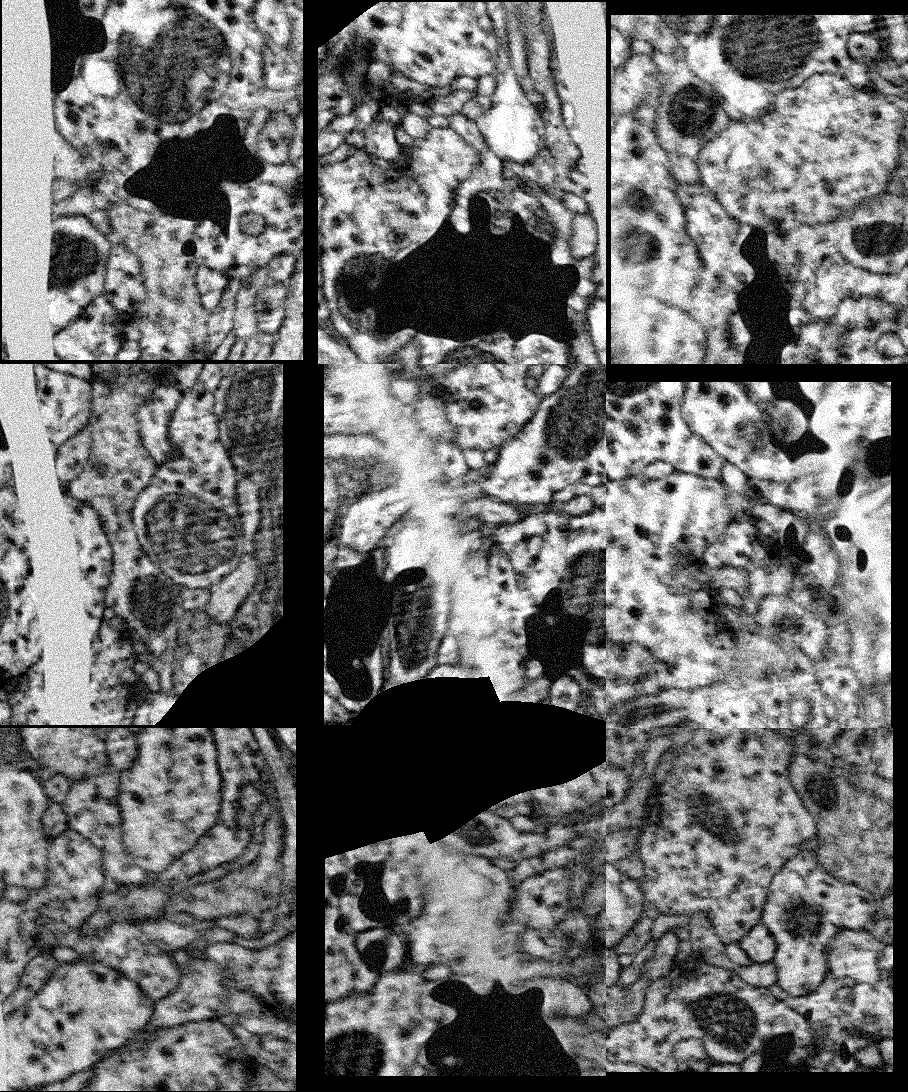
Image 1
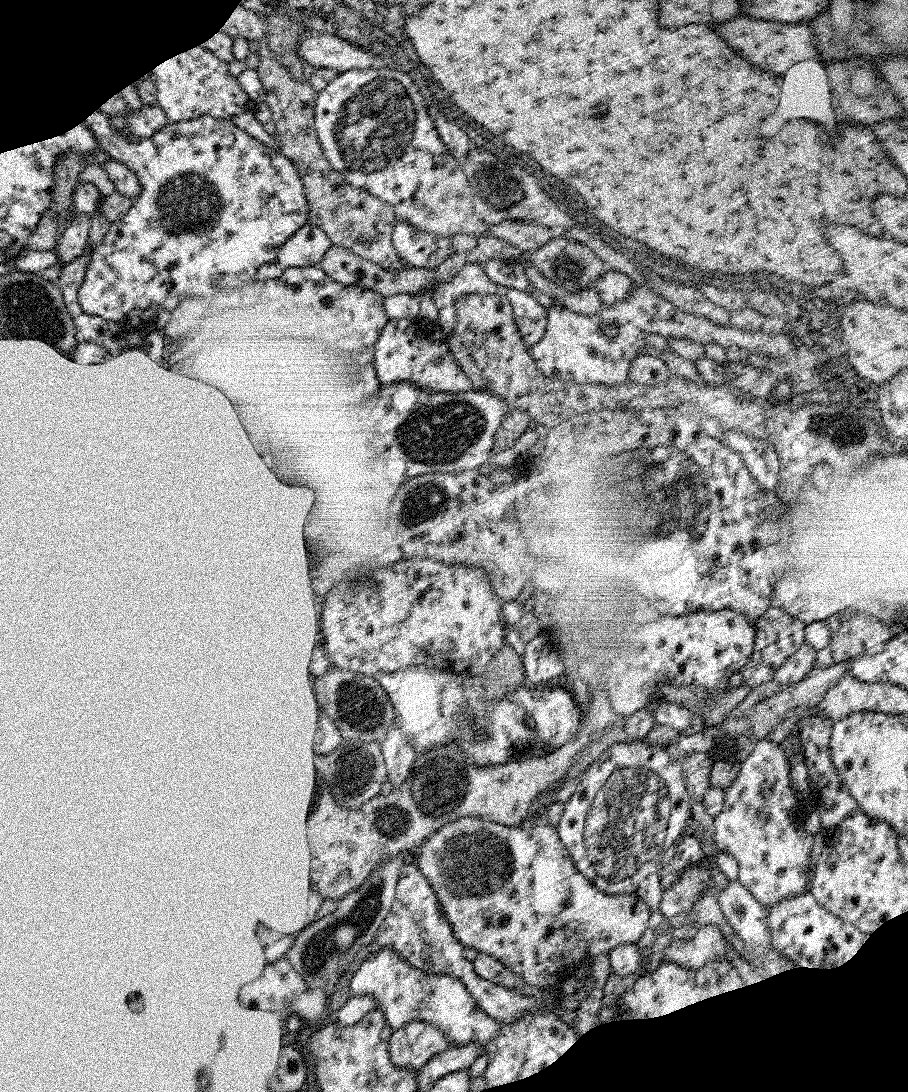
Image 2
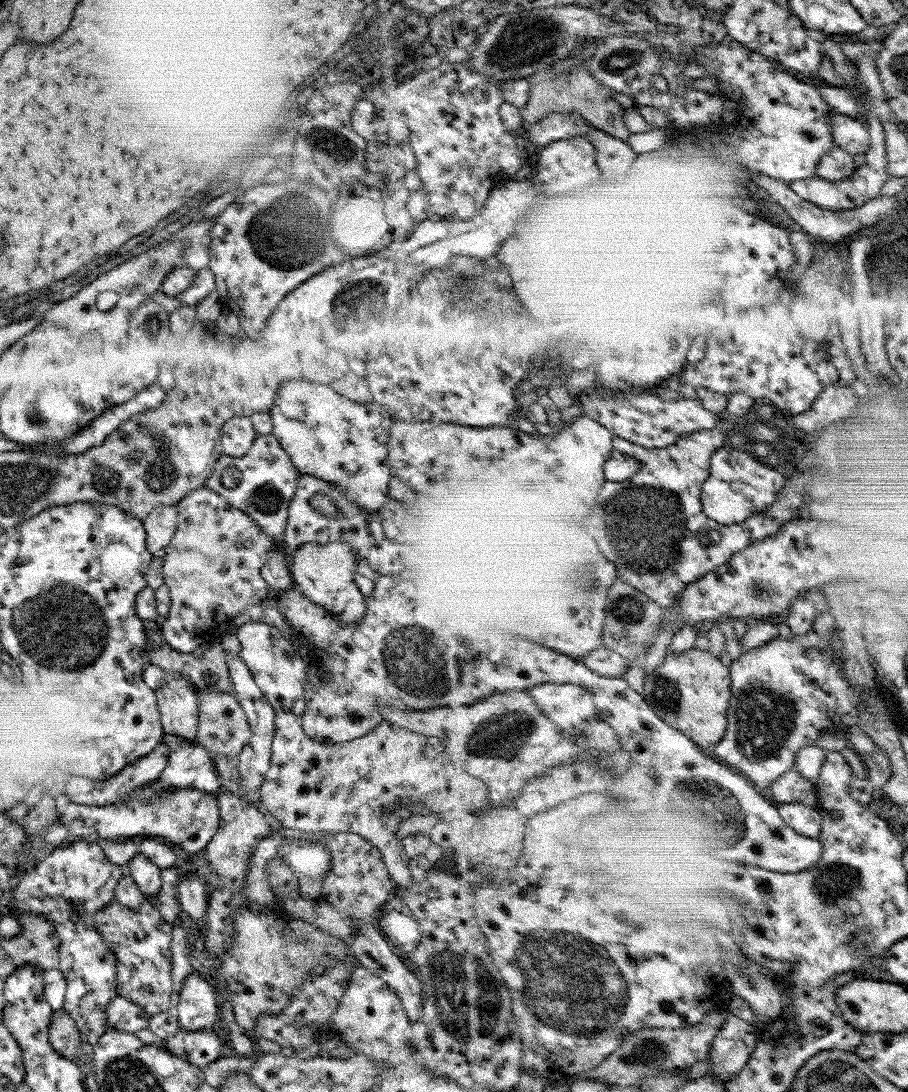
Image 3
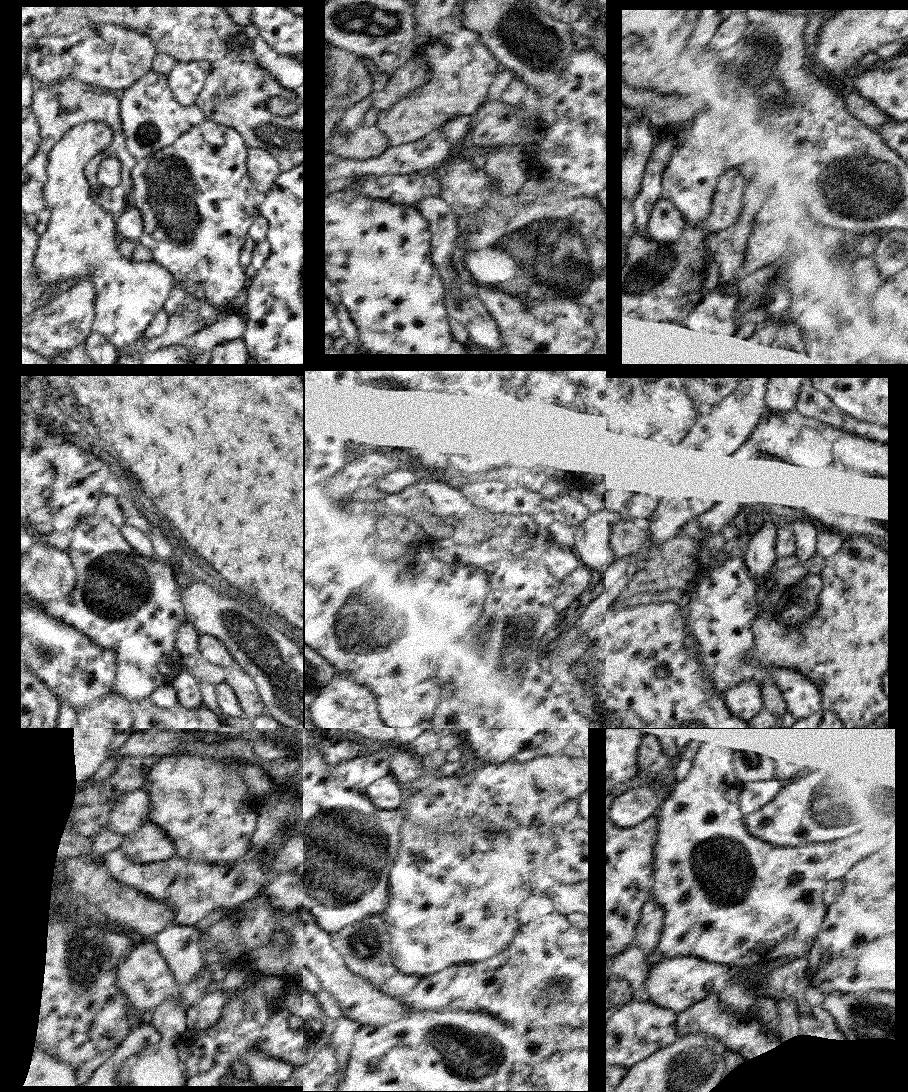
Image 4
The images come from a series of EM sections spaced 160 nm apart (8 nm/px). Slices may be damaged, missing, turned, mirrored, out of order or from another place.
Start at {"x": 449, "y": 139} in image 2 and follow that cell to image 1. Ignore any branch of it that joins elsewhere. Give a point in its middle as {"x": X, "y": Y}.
{"x": 246, "y": 495}

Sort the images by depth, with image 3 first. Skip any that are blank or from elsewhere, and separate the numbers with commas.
3, 4, 1, 2

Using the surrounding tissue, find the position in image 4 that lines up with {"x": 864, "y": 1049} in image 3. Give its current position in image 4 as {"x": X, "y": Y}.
{"x": 672, "y": 1023}

